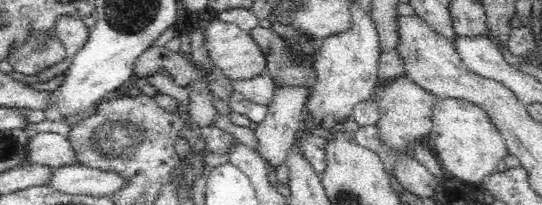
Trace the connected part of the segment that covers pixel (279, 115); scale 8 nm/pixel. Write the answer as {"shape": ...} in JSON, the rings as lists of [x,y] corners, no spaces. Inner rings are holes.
{"shape":[[[275,86],[273,99],[268,106],[268,112],[261,123],[255,128],[255,136],[258,141],[257,152],[259,155],[276,168],[284,163],[288,152],[292,150],[295,144],[295,134],[302,126],[302,108],[307,104],[308,96],[310,96],[309,88],[305,86]]]}

